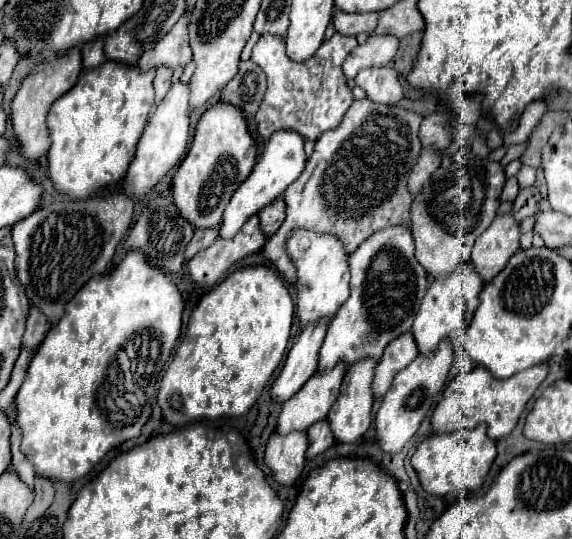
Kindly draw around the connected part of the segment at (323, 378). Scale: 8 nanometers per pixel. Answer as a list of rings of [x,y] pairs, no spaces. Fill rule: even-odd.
[[[336,366],[330,372],[314,374],[284,406],[278,416],[278,434],[290,434],[294,430],[308,430],[314,422],[328,416],[328,410],[340,394],[344,378],[344,366]]]

